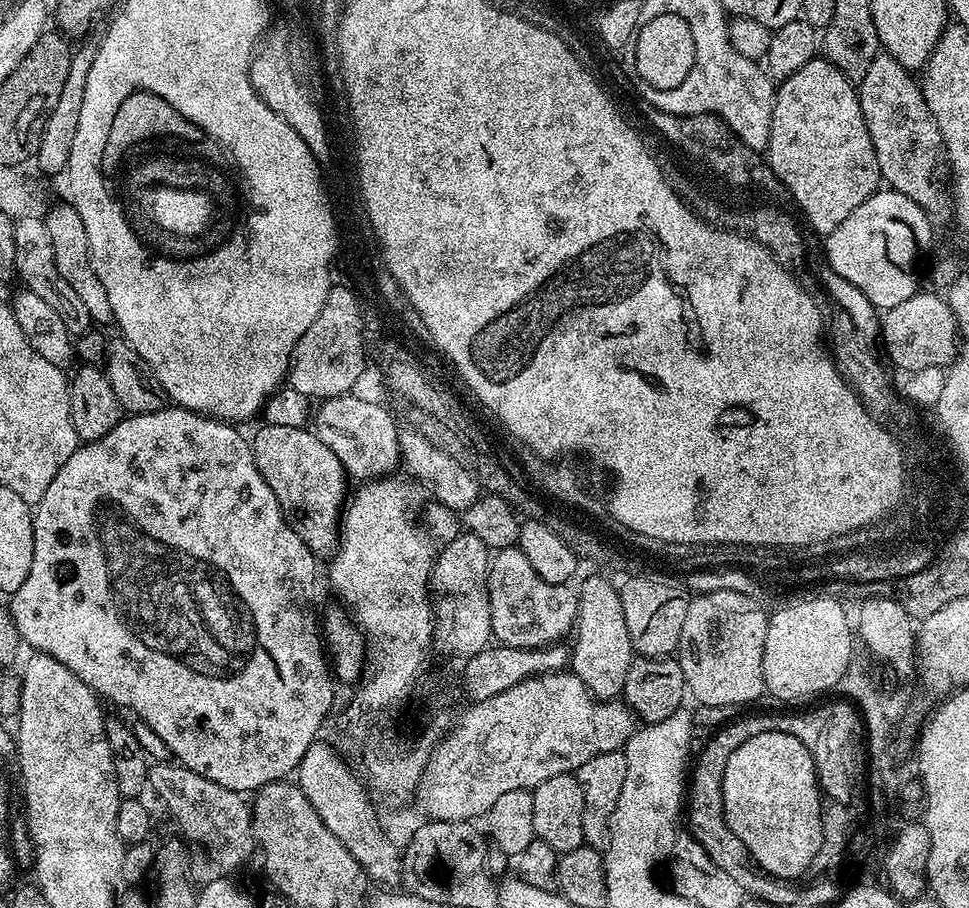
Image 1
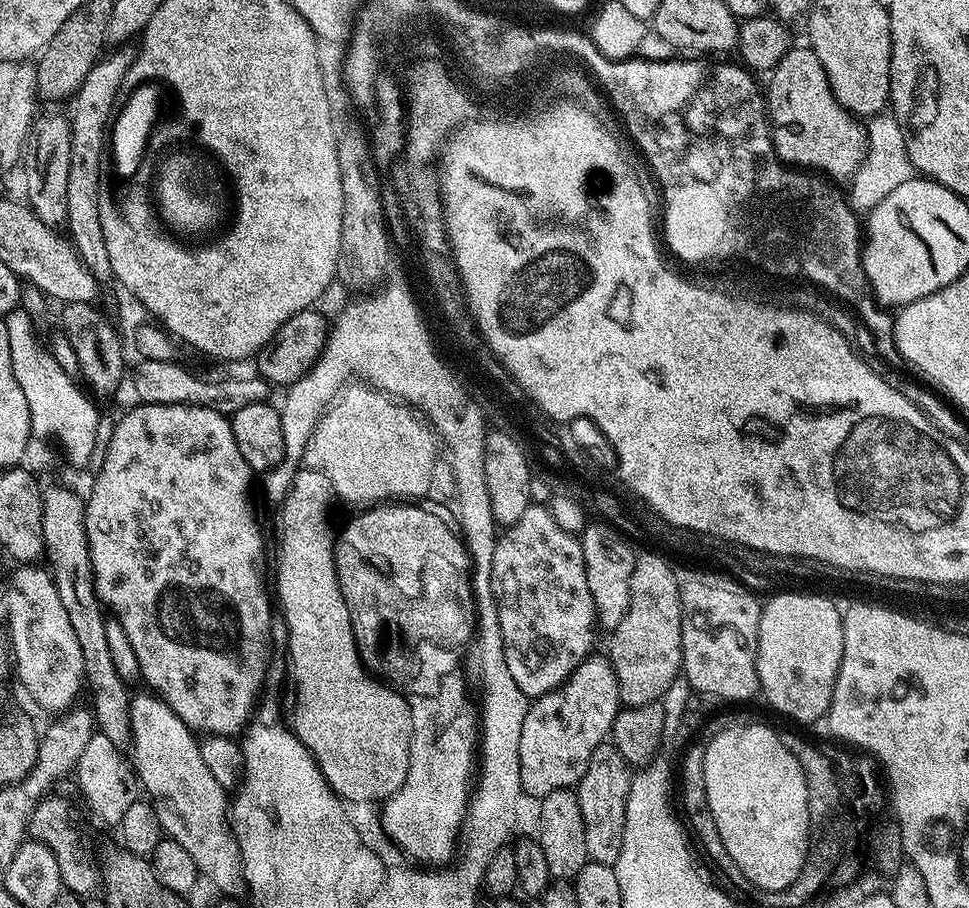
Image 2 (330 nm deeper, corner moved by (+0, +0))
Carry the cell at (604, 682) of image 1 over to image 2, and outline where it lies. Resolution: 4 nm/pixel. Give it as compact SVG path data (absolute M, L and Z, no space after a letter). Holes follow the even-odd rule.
M593 654L584 660L570 674L570 678L564 681L559 688L555 688L553 692L547 692L544 696L535 697L528 705L528 713L522 722L522 739L518 741L518 762L520 763L520 791L525 797L536 796L542 798L546 794L554 794L554 790L562 790L563 788L575 789L579 784L582 774L586 774L586 766L590 766L590 754L598 747L599 744L605 743L609 739L612 731L612 723L614 718L620 712L622 705L620 703L620 695L618 694L617 678L612 669L612 663L608 660L607 655Z

